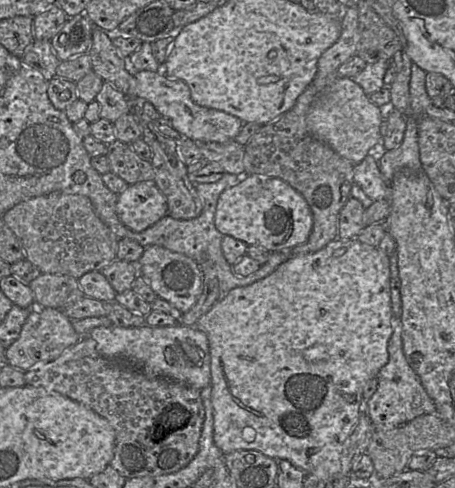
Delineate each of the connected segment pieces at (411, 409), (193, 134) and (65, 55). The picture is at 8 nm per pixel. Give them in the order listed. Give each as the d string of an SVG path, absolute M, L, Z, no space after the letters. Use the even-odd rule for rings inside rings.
M392 315L393 332L388 341L389 360L378 372L377 389L370 399L364 402L364 411L369 415L376 430L390 430L414 418L435 413L436 407L427 394L417 373L409 365L402 345L401 318Z
M163 71L134 72L135 100L150 102L168 123L179 132L197 143L234 141L244 124L239 118L224 111L206 108L193 102L187 84L177 78L169 78Z
M84 13L67 19L50 40L60 61L88 53L92 44L93 27Z

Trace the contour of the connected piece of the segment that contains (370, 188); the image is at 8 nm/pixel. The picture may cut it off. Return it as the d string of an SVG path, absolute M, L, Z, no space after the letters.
M381 141L369 150L361 162L354 165L354 183L373 201L385 198L390 201L390 184L383 179L376 161L376 155L383 152L384 146Z

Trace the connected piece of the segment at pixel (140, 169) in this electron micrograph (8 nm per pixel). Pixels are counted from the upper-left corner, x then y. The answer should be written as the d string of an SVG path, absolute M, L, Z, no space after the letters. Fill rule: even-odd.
M114 140L107 145L106 157L110 164L110 171L128 185L154 181L154 171L150 160L141 159L129 144Z

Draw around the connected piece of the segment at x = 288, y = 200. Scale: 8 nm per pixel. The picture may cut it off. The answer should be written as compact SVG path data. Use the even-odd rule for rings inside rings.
M244 175L234 186L225 189L219 196L214 224L222 235L229 235L247 245L262 247L269 252L289 251L294 246L305 243L312 230L313 217L305 198L287 182L266 175Z

